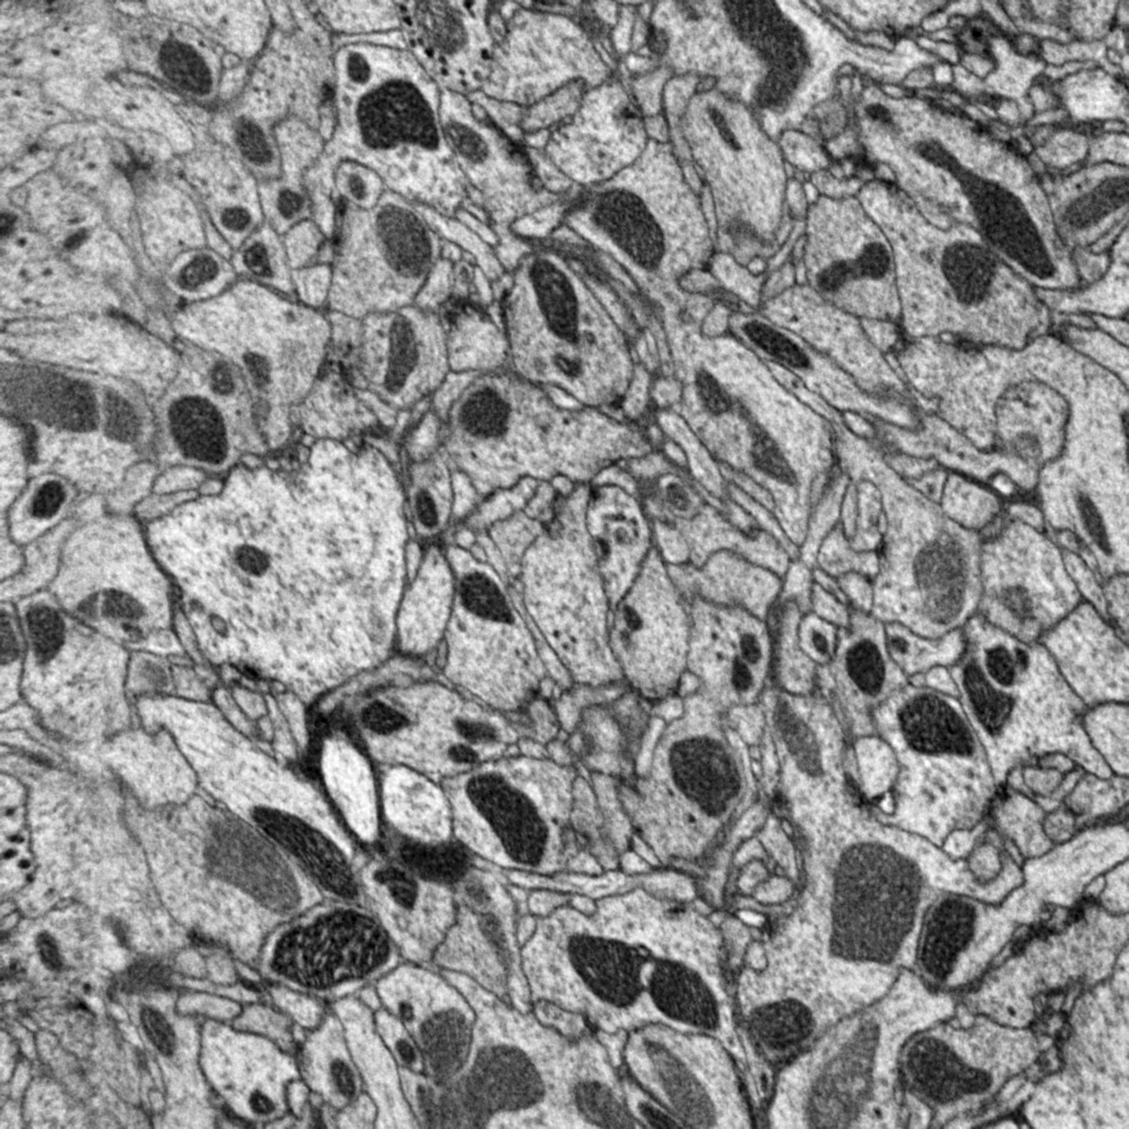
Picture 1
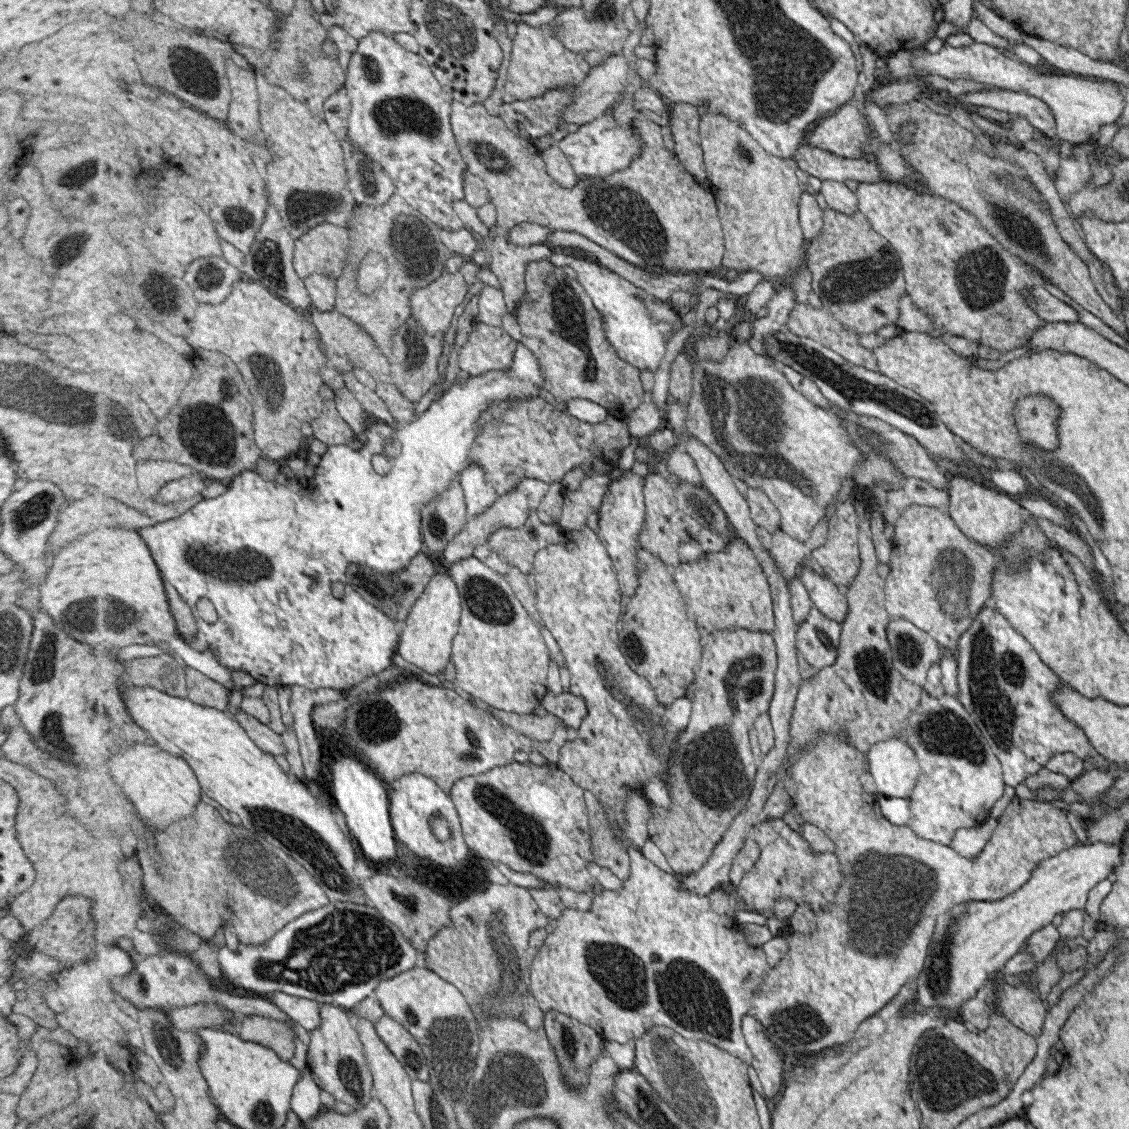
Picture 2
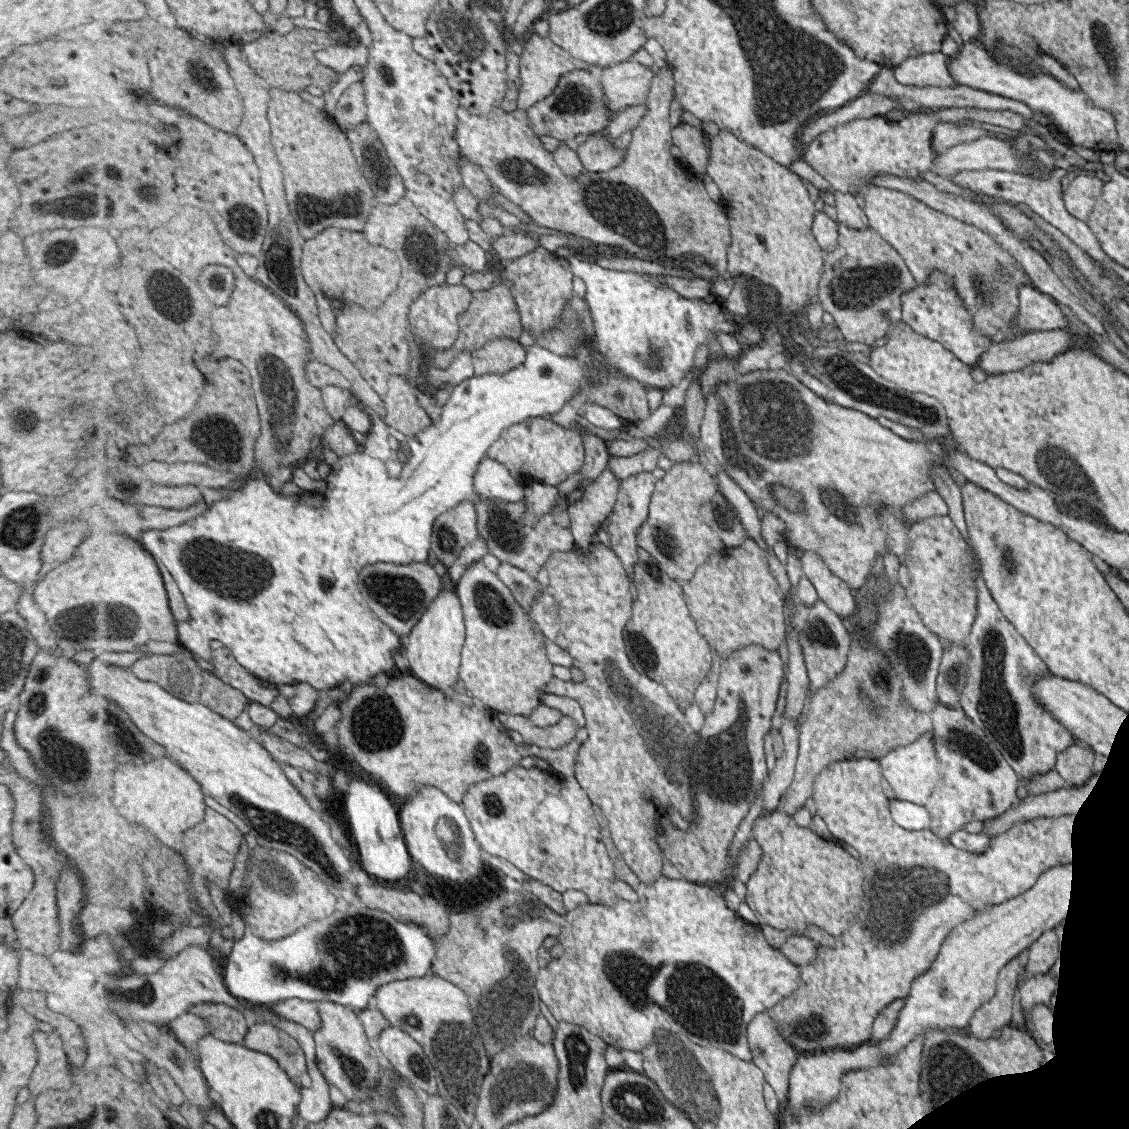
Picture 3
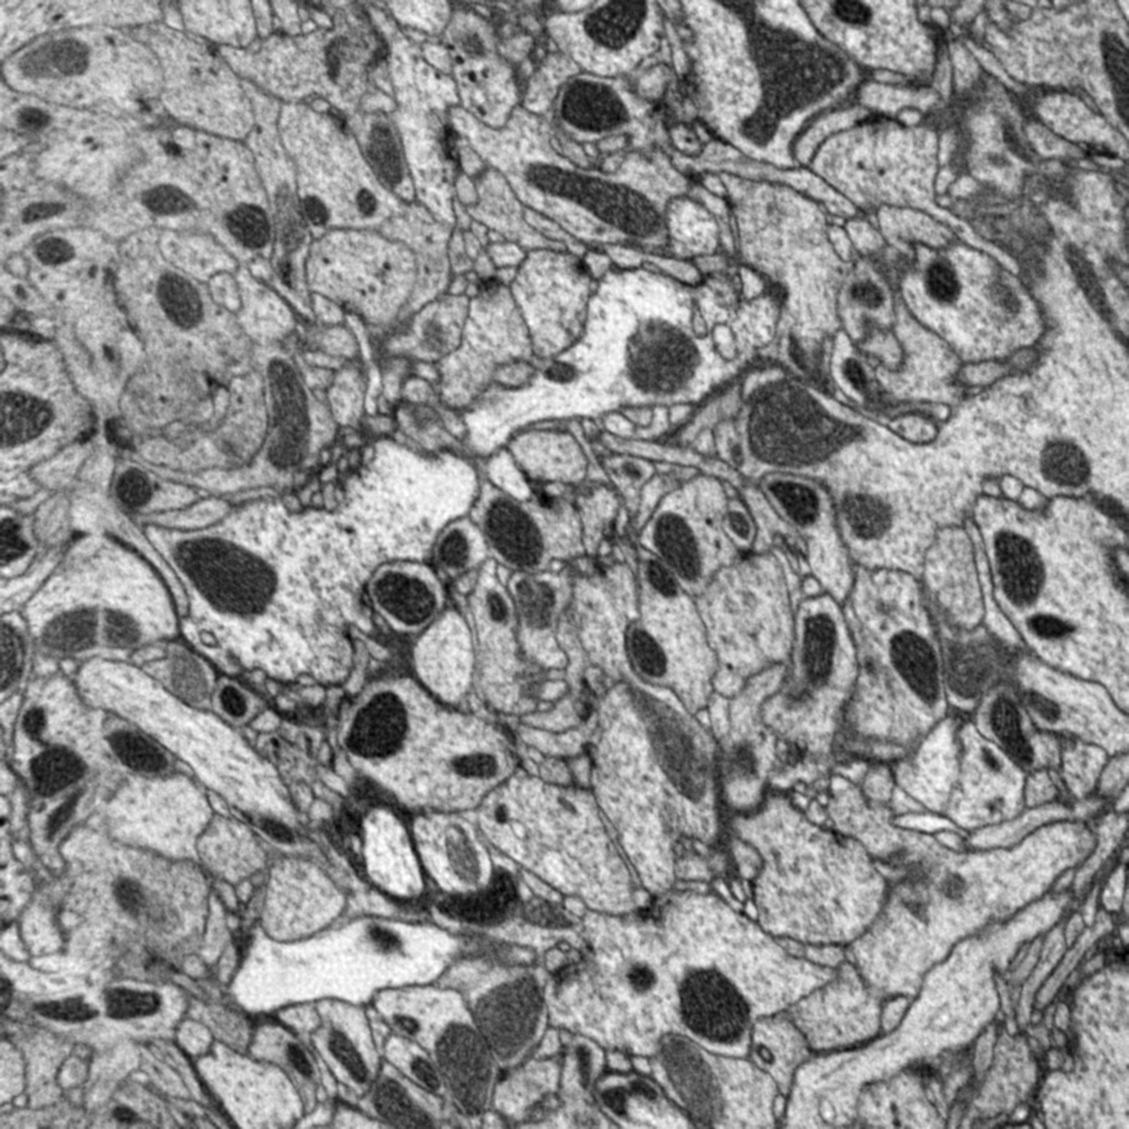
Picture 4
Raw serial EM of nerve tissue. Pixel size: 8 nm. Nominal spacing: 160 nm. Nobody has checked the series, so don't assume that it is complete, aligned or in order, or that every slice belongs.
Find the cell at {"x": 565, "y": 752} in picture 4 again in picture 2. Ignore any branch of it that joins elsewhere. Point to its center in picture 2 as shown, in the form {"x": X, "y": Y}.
{"x": 544, "y": 729}

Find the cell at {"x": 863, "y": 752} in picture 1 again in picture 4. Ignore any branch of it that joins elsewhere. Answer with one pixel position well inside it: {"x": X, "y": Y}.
{"x": 929, "y": 776}

